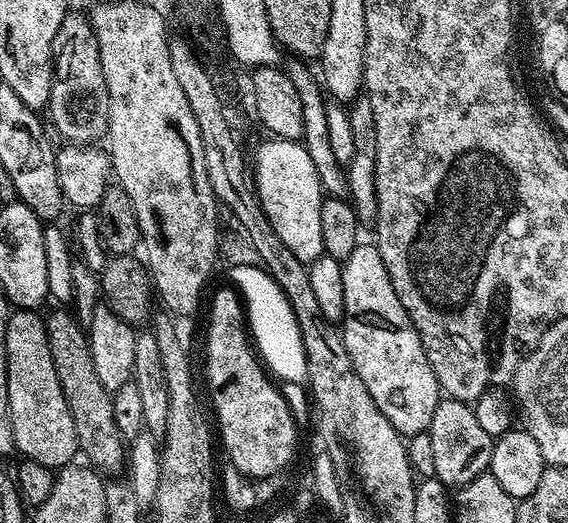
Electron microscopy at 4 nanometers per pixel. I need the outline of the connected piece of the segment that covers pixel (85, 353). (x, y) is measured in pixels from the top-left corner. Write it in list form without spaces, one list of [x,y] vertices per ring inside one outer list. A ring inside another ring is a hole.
[[[72,311],[53,312],[45,316],[47,346],[51,346],[51,362],[55,362],[55,374],[67,398],[71,418],[75,422],[75,434],[84,459],[94,469],[105,474],[117,474],[127,464],[127,442],[115,426],[115,410],[111,393],[95,378],[95,362],[91,362],[91,350],[86,329],[81,326]]]

